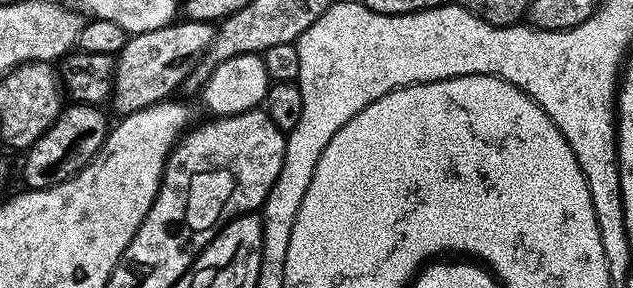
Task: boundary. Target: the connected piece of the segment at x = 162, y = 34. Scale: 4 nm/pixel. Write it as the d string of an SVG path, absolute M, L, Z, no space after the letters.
M182 19L159 30L129 36L115 57L111 105L121 116L130 116L153 104L168 101L212 44L214 25L203 21Z

